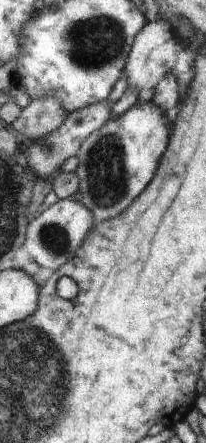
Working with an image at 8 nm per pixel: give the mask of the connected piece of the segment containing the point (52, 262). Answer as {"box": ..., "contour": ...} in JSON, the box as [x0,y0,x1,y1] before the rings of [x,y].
{"box":[25,200,96,271],"contour":[[[61,200],[31,221],[25,249],[39,265],[56,271],[77,254],[96,223],[94,212],[84,202]]]}

